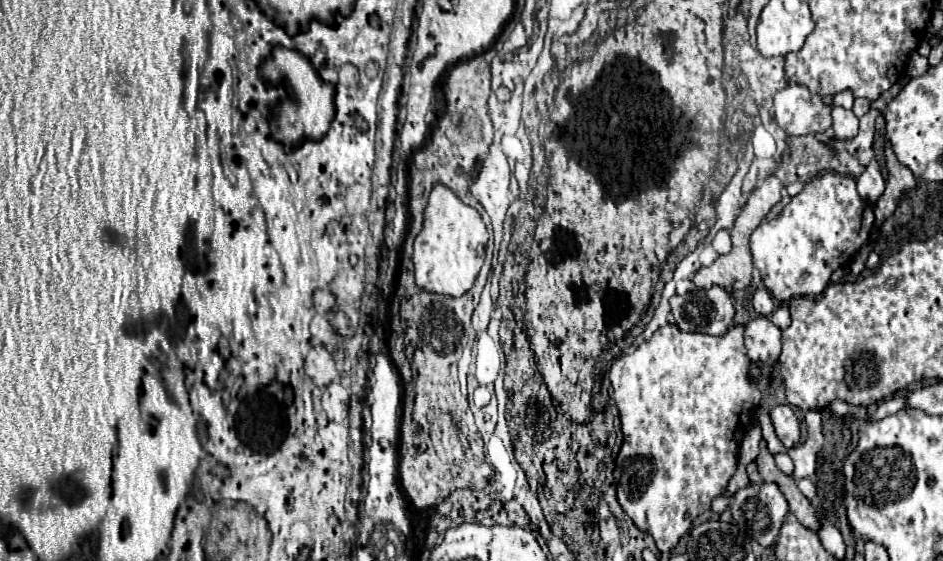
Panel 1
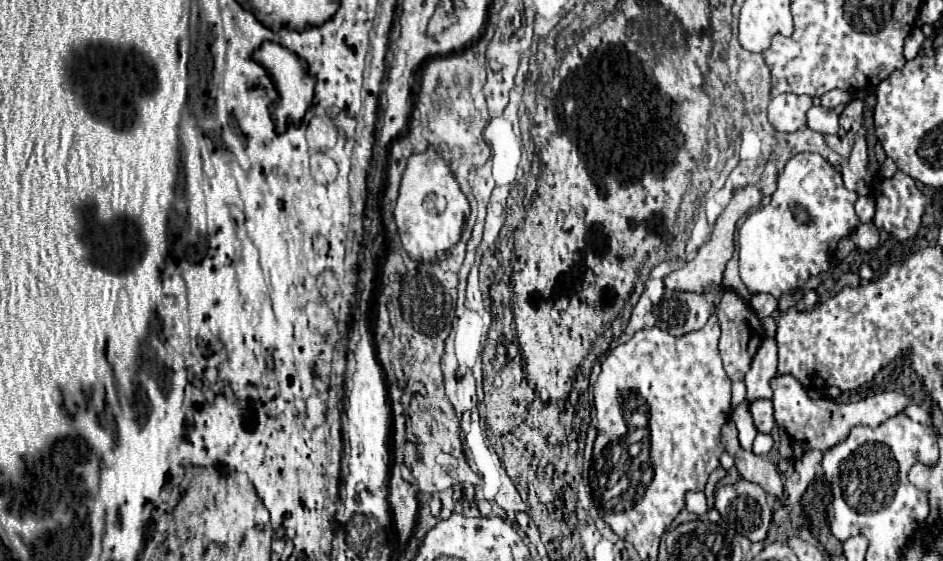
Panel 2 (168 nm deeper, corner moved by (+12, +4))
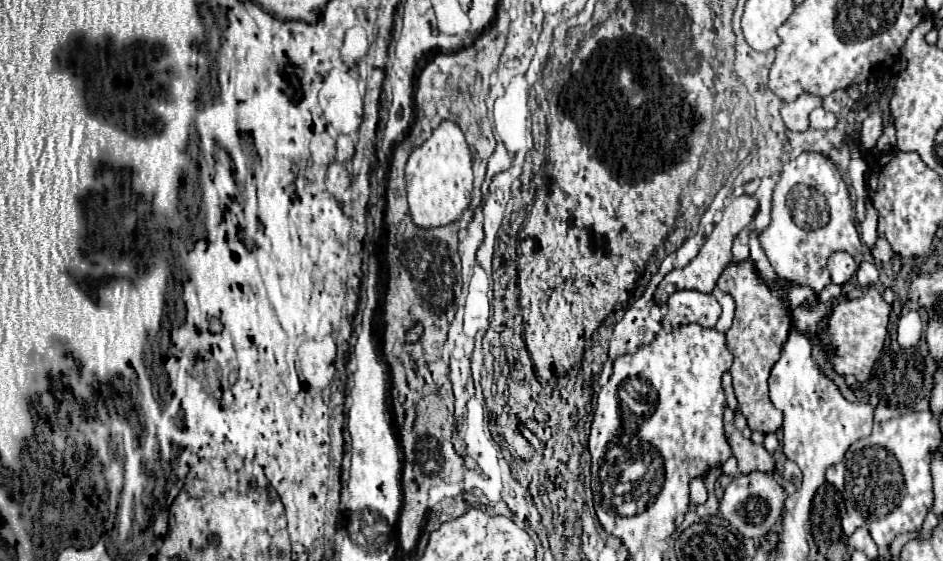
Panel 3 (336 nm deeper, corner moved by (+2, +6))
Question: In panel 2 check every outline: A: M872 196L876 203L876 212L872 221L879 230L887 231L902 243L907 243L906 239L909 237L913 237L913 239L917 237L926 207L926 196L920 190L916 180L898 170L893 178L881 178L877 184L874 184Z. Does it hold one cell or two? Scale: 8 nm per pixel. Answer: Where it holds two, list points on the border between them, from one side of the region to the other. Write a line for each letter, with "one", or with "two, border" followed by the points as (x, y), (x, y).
A: one

